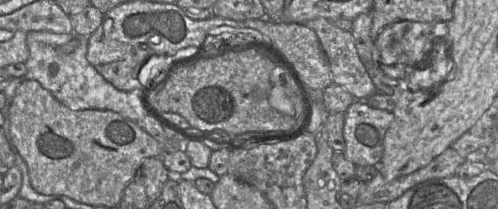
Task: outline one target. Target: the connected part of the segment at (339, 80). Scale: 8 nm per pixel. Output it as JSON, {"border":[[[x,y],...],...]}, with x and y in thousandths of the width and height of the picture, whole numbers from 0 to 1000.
{"border":[[[655,86],[620,96],[612,120],[633,148],[661,297],[667,378],[673,402],[695,426],[715,478],[737,478],[759,440],[719,263],[705,148],[687,144]]]}

